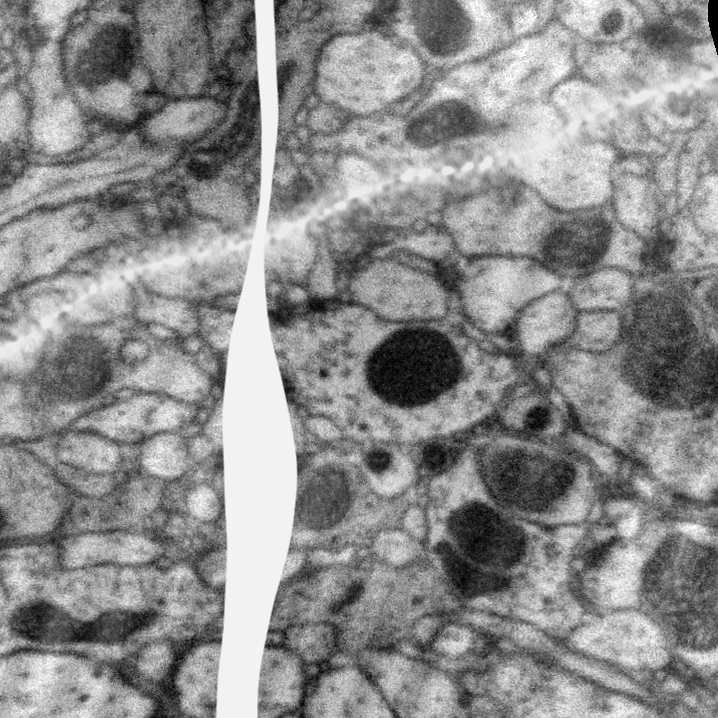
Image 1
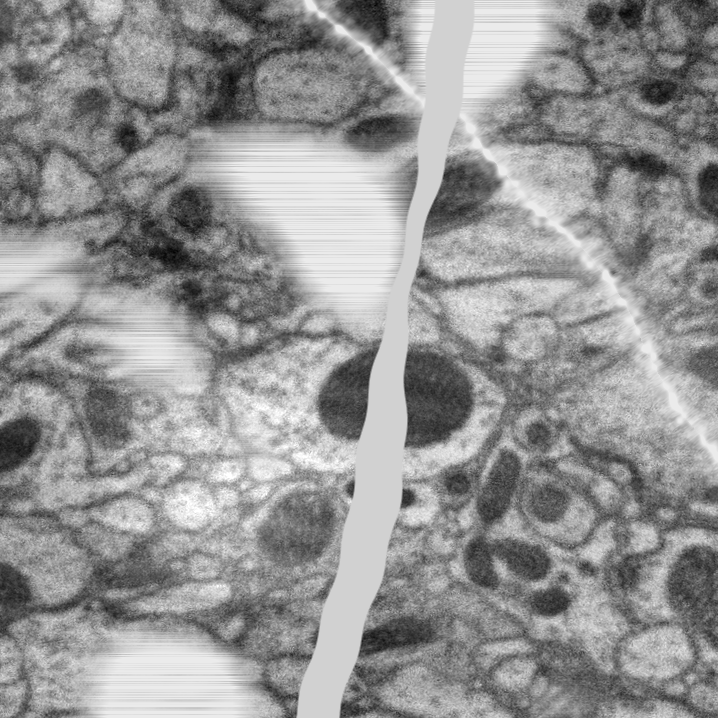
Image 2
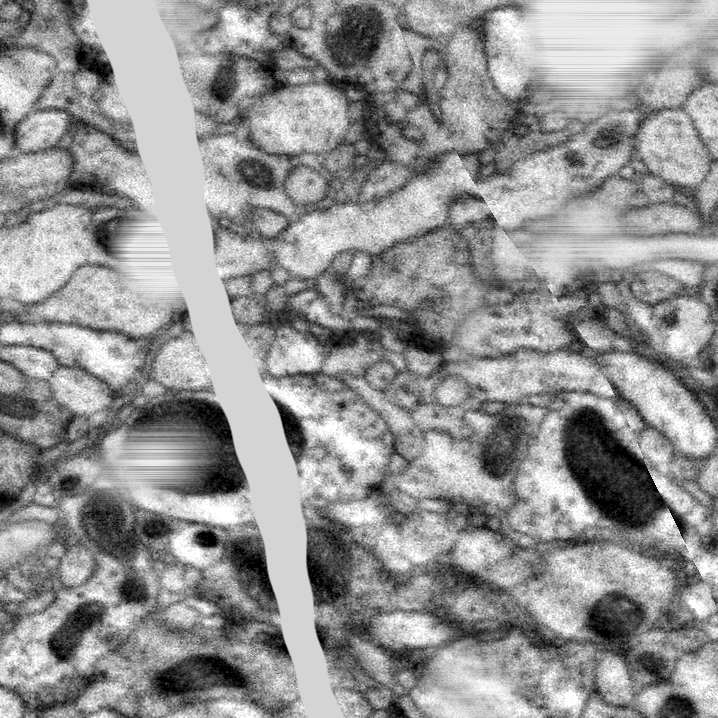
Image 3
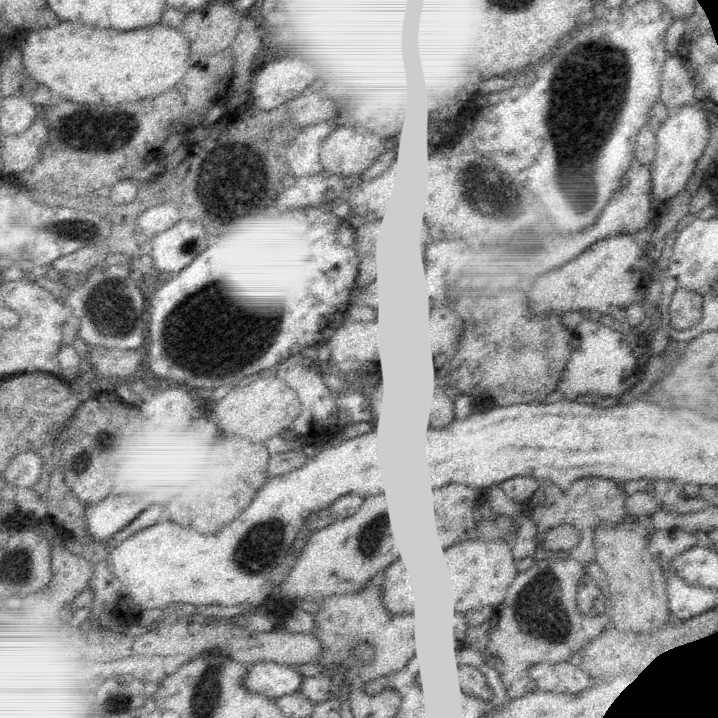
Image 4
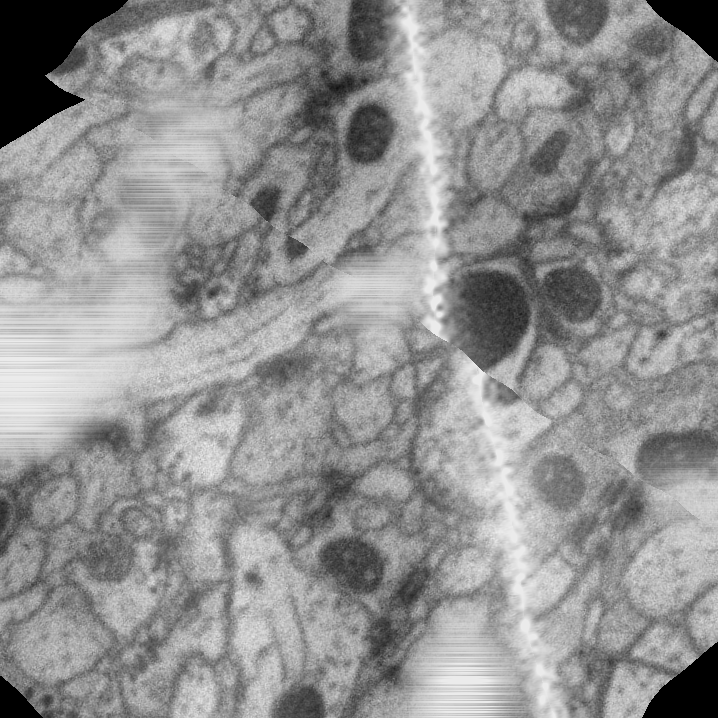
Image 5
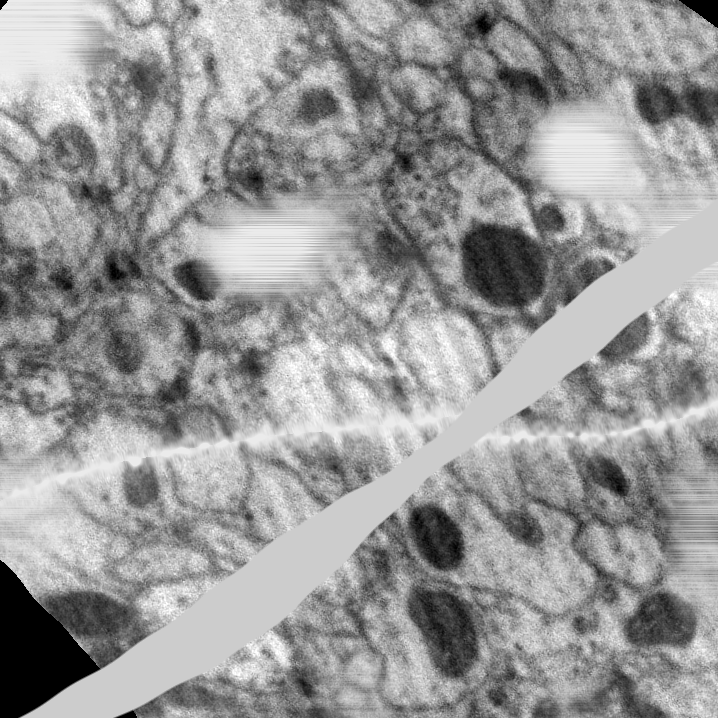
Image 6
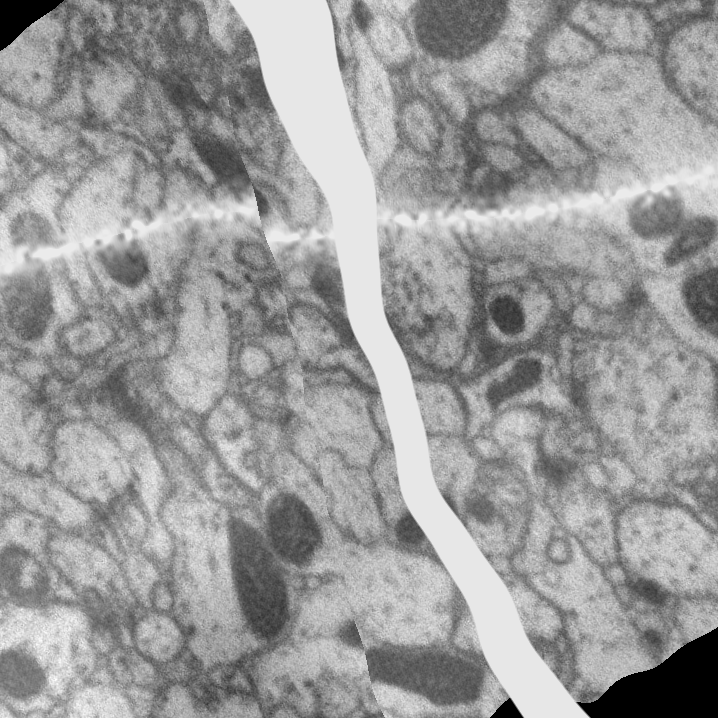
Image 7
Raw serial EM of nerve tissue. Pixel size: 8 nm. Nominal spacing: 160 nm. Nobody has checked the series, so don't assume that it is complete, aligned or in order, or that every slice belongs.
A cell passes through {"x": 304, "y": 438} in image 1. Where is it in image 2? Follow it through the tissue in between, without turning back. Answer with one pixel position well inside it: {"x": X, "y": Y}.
{"x": 228, "y": 471}

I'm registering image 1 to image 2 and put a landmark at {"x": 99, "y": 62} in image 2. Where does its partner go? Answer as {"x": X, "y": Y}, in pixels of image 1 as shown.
{"x": 120, "y": 21}

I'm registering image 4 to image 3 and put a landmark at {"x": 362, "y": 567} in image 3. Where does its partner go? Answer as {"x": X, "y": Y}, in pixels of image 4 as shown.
{"x": 283, "y": 156}

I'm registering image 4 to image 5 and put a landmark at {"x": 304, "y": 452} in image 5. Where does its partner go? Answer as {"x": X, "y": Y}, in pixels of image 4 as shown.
{"x": 496, "y": 311}

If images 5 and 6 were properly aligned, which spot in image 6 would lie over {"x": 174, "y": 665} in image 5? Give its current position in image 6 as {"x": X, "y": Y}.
{"x": 109, "y": 35}

